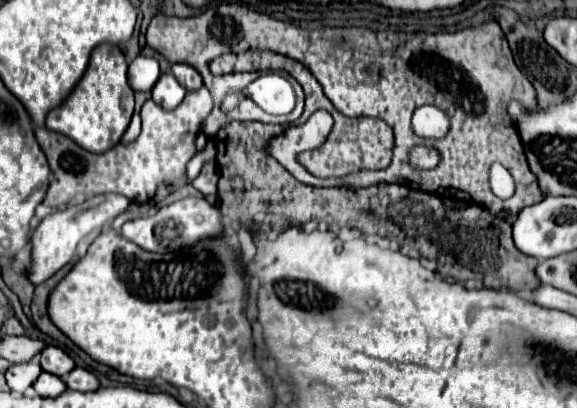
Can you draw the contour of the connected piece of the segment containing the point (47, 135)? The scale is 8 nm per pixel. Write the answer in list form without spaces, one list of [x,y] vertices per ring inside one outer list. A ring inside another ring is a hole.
[[[206,87],[188,91],[184,101],[174,111],[166,111],[152,99],[148,99],[142,105],[142,133],[138,135],[138,139],[128,145],[118,143],[116,147],[100,155],[78,147],[68,137],[54,133],[46,127],[36,129],[36,139],[44,155],[48,157],[52,169],[52,181],[44,205],[58,209],[62,205],[68,205],[68,201],[76,193],[82,193],[86,197],[118,193],[130,199],[132,203],[148,203],[154,197],[158,183],[168,179],[172,181],[174,189],[178,189],[178,181],[184,181],[180,177],[184,177],[182,173],[186,163],[196,155],[194,139],[200,133],[202,123],[212,113],[212,109],[214,109],[212,93],[208,93]]]

